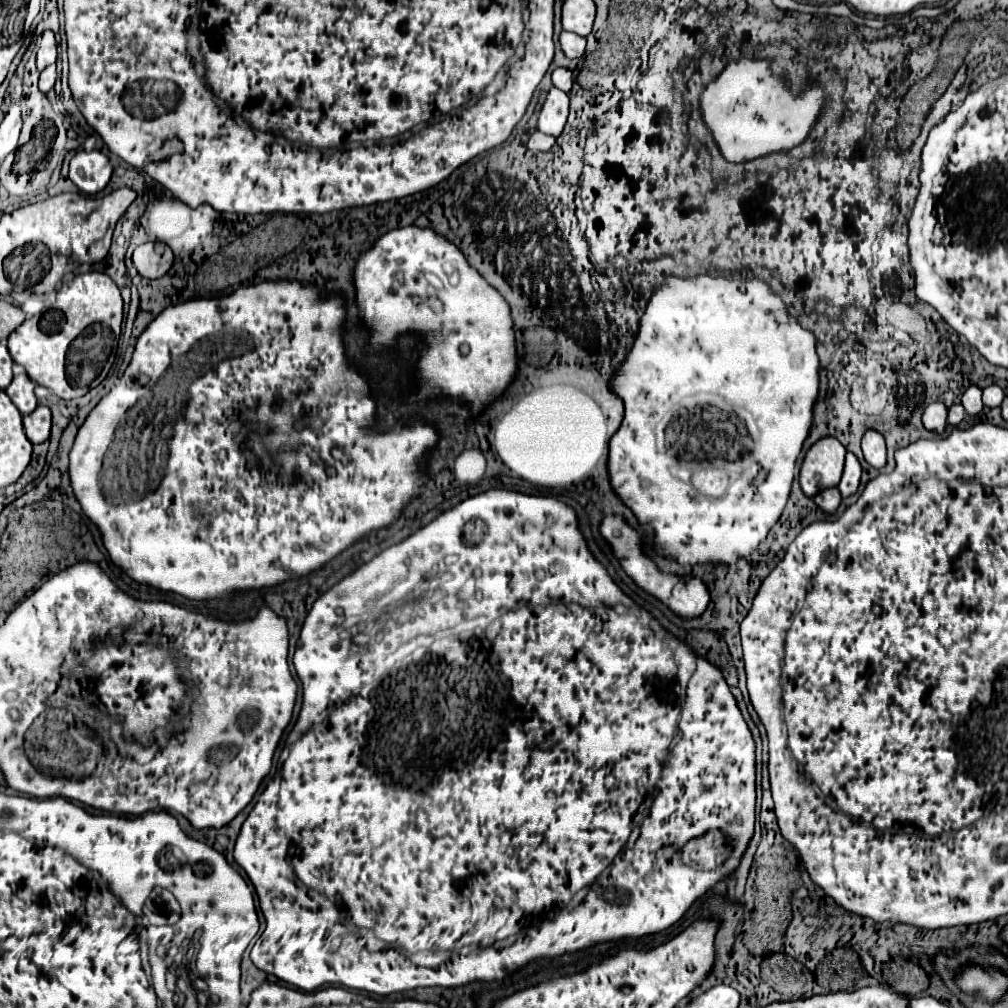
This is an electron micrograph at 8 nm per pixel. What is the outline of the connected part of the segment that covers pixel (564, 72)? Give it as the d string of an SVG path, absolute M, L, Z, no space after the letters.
M558 67L558 69L554 69L554 73L552 73L552 83L554 83L554 87L558 87L560 91L570 93L570 89L572 89L572 85L574 85L574 75L572 75L572 71L566 69L566 67Z

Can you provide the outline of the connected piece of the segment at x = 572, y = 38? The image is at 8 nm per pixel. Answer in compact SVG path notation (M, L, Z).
M562 31L560 45L562 45L562 51L568 59L580 59L584 55L584 49L586 49L586 39L576 35L576 33Z

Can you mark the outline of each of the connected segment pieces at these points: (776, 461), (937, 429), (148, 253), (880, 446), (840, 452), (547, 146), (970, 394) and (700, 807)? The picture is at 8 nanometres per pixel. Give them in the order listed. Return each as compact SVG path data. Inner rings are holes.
M708 275L694 279L668 277L648 301L634 347L622 361L618 375L610 379L610 387L622 397L626 407L622 427L610 439L610 483L618 497L636 513L638 521L654 527L660 553L676 557L678 563L686 565L736 563L740 557L746 557L782 515L794 479L794 461L812 425L812 405L818 395L818 355L814 335L788 315L782 299L760 279L728 281L724 277L714 279ZM696 393L714 393L730 405L746 409L752 413L758 427L758 437L748 453L748 467L734 483L730 483L726 495L720 499L708 499L696 493L690 483L672 475L687 474L689 466L701 463L678 459L680 465L672 465L670 469L666 449L660 449L656 433L664 415L672 411L680 399Z
M934 401L930 403L926 409L924 409L924 415L922 415L922 423L928 431L934 431L934 433L942 433L944 427L946 427L946 405L940 403L940 401Z
M144 243L134 249L132 261L142 277L160 279L170 271L174 263L174 253L164 243Z
M868 429L862 437L862 451L864 451L864 459L880 469L886 465L886 445L884 445L884 435L876 429Z
M836 437L818 439L804 455L800 467L800 487L814 497L826 487L838 485L844 469L846 447Z
M536 131L536 133L532 133L532 137L530 137L530 141L528 141L528 149L530 149L530 151L546 153L546 151L550 151L550 149L554 147L554 141L556 141L554 137Z
M970 385L966 391L964 391L964 395L962 395L962 405L964 405L964 409L966 409L966 413L970 413L970 415L978 415L980 411L982 411L982 389L980 387L976 387L976 385Z
M492 488L492 489L490 489L490 490L488 490L488 491L484 491L484 492L483 492L483 493L480 493L480 494L478 494L478 495L476 495L476 496L473 496L473 497L470 497L470 498L468 498L468 499L466 499L466 500L464 500L464 501L462 501L462 503L460 503L460 505L456 505L456 507L454 507L454 509L450 509L450 511L446 511L446 513L442 513L442 514L440 514L440 515L439 515L439 516L438 516L438 517L437 517L437 518L436 518L436 519L434 519L434 520L433 520L433 521L432 521L432 522L430 522L430 523L429 523L429 524L428 524L428 525L426 525L426 526L425 526L425 527L423 527L423 528L421 528L421 529L420 529L420 531L416 531L416 533L414 533L414 535L410 535L410 537L408 537L408 539L404 539L404 541L402 541L402 543L396 543L396 545L392 545L392 547L388 547L388 549L384 549L384 551L382 551L382 553L380 553L380 555L376 555L376 557L374 557L374 559L372 559L372 561L368 561L368 563L364 563L364 565L360 565L360 567L358 567L358 569L356 569L356 571L354 571L354 573L350 573L350 575L348 575L348 577L344 577L344 579L342 579L342 581L340 581L340 583L336 583L336 585L334 585L334 587L332 587L332 589L330 589L330 591L326 591L326 593L324 593L324 595L322 595L322 597L320 597L320 599L316 599L316 603L314 603L314 605L312 605L312 609L310 609L310 613L308 613L308 615L306 615L306 621L304 621L304 625L302 625L302 631L300 631L300 639L298 639L298 647L296 647L296 653L294 653L294 667L296 667L296 675L298 675L298 679L300 679L300 683L302 683L302 711L300 711L300 715L298 715L298 721L296 721L296 725L294 725L294 729L292 729L292 733L290 733L290 735L296 735L296 737L300 737L300 735L302 735L302 737L300 737L300 739L298 739L298 741L294 741L294 743L292 743L292 745L290 745L290 755L288 755L288 759L286 759L286 761L284 761L284 765L282 765L282 773L280 773L280 791L278 791L278 803L276 803L276 819L274 819L274 825L254 825L254 827L250 827L250 829L252 829L252 831L254 831L254 835L256 835L256 837L260 837L260 835L262 835L262 841L258 841L258 843L256 843L256 845L254 845L254 843L252 843L252 847L258 847L258 851L256 851L256 857L252 857L252 853L250 853L250 861L246 861L246 859L242 859L242 865L240 865L240 867L242 867L242 869L244 869L244 871L246 871L246 875L248 875L248 879L250 879L250 881L252 881L252 885L254 885L254 889L256 889L256 895L258 895L258 899L260 899L260 909L262 909L262 913L264 913L264 919L266 919L266 929L264 929L264 933L262 933L262 935L260 935L260 939L258 939L258 941L256 941L256 945L254 945L254 947L252 947L252 953L250 953L250 959L252 959L252 963L254 963L254 965L256 965L256 967L258 967L258 969L262 969L262 971L266 971L266 973L270 973L270 975L274 975L274 977L278 977L278 979L280 979L280 981L286 981L286 983L290 983L290 985L294 985L294 987L296 987L296 989L302 989L302 991L314 991L314 989L320 989L320 987L324 987L324 985L342 985L342 987L348 987L348 989L356 989L356 991L366 991L366 993L368 993L368 994L376 994L376 995L390 995L390 994L391 994L391 993L398 993L398 991L410 991L410 989L418 989L418 987L464 987L464 985L468 985L468 983L474 983L474 981L486 981L486 983L490 983L490 981L502 981L502 979L504 979L504 977L506 977L506 975L510 975L510 973L514 973L514 971L518 971L518 969L522 969L522 967L526 967L526 965L528 965L528 963L532 963L532 961L536 961L536 959L556 959L556 957L560 957L560 955L564 955L564 953L576 953L576 951L582 951L582 949L588 949L588 947L594 947L594 945L598 945L598 943L608 943L608 941L618 941L618 939L640 939L640 937L646 937L646 935L654 935L654 933L660 933L660 931L664 931L664 929L668 929L668 927L672 927L672 925L674 925L674 923L676 923L676 921L680 921L680 919L682 919L682 917L684 917L684 913L686 913L686 911L688 911L688 909L690 909L690 907L692 907L692 905L694 905L694 903L696 903L696 899L698 899L698 897L702 897L702 895L706 895L706 893L708 893L708 891L710 891L710 889L712 889L712 887L714 887L714 885L716 885L716 883L720 883L720 881L722 881L722 879L726 879L726 877L730 877L730 875L732 875L732 873L734 873L734 871L736 871L736 869L738 869L738 865L740 865L740 859L742 859L742 855L744 855L744 853L746 853L746 849L748 849L748 843L750 843L750 839L752 839L752 837L754 837L754 821L756 821L756 745L754 745L754 737L752 737L752 733L750 733L750 729L748 729L748 725L746 725L746 721L744 721L744 717L742 717L742 711L740 711L740 709L738 709L738 705L736 705L736 699L734 699L734 695L732 695L732 693L730 693L730 687L728 687L728 683L726 683L726 679L724 679L724 675L722 675L722 671L720 671L720 669L718 669L718 667L716 667L716 665L712 665L712 663L708 663L708 661L706 661L706 659L702 659L702 657L700 657L700 656L698 656L698 655L697 655L697 654L696 654L696 653L695 653L695 652L694 652L694 650L693 650L693 649L692 649L692 648L691 648L691 647L690 647L690 646L688 646L688 645L687 645L687 644L685 644L685 643L683 643L683 642L681 642L681 641L680 641L680 640L679 640L679 639L673 639L673 640L672 640L672 642L671 642L671 645L669 645L669 649L668 649L668 641L670 641L670 637L666 637L666 635L668 635L668 631L666 631L666 629L664 629L664 627L662 627L662 625L660 625L660 623L658 623L658 621L656 621L656 619L654 619L654 617L650 617L650 613L648 613L648 611L644 611L644 609L640 609L640 607L638 607L638 605L636 605L636 603L634 603L634 601L632 601L632 599L630 599L630 597L628 597L628 595L626 595L626 593L622 593L622 591L620 591L620 587L618 587L618 585L616 585L616 583L614 583L614 579L612 579L612 577L610 577L610 575L608 575L608 571L606 571L606 567L604 567L604 565L602 565L602 563L600 563L600 561L598 561L598 559L596 559L596 557L594 557L594 555L592 555L592 553L590 553L590 549L588 549L588 543L586 543L586 539L584 539L584 535L582 535L582 531L580 531L580 521L578 521L578 515L576 515L576 511L574 511L574 509L572 509L572 507L570 507L570 505L566 505L566 503L562 503L562 501L558 501L558 499L552 499L552 497L551 497L551 496L545 496L545 495L539 495L539 496L536 496L536 495L527 495L527 494L524 494L524 493L520 493L520 492L518 492L518 491L511 491L511 490L510 490L510 489L498 489L498 488ZM476 519L480 519L480 521L484 521L484 525L486 525L486 533L484 533L484 537L482 537L482 541L480 541L480 543L476 543L476 545L468 545L468 543L466 543L466 539L464 539L464 527L466 527L466 525L468 525L468 523L470 523L470 521L476 521ZM450 559L452 559L452 561L456 561L456 579L458 579L458 577L460 577L460 571L462 571L462 579L474 579L474 585L476 585L476 591L474 591L474 595L476 595L476 615L474 615L474 617L470 617L470 619L468 619L468 617L460 617L460 615L458 615L458 623L456 623L456 625L452 625L452 627L448 627L448 629L442 629L442 625L434 625L434 621L432 621L432 619L434 619L434 617L428 617L428 613L430 613L430 615L432 615L432 613L434 613L434 611L432 611L432 609L434 609L434 605L428 605L428 603L426 603L426 597L424 597L424 593L426 593L426 587L428 587L428 581L422 581L422 573L428 573L428 571L432 571L432 569L434 569L434 567L436 567L436 565L444 565L444 569L450 569ZM566 603L582 603L582 607L558 607L558 605L566 605ZM426 623L432 623L432 625L430 625L430 627L432 627L432 629L430 629L430 633L426 633L426 627L424 627L424 625L426 625ZM466 631L472 631L472 633L478 633L478 635L479 635L479 634L480 634L480 632L481 632L481 633L482 633L482 635L480 635L480 637L474 637L474 641L466 641L466 639L462 639L462 637L460 637L460 633L466 633ZM358 645L360 645L360 649L362 649L362 647L368 647L368 653L366 653L366 655L364 655L364 657L350 657L350 655L352 655L352 653L356 653L356 651L358 651ZM300 723L308 723L308 729L306 729L306 731L304 731L304 733L302 733L302 731L298 731L298 729L300 729ZM708 829L722 829L722 831L724 831L724 833L726 833L726 837L732 837L732 839L734 839L734 849L732 849L732 855L730 855L730 857L728 857L728 859L726 859L726 861L724 861L724 863L722 863L722 865L718 865L718 867L716 867L716 869L714 869L714 871L696 871L696 869L692 869L692 867L682 867L682 865L680 865L680 861L678 861L678 859L676 859L676 857L672 857L672 859L670 859L670 861L668 861L668 863L658 863L658 859L656 859L656 851L658 851L658 849L662 849L662 847L666 847L666 845L670 845L670 847L680 847L680 845L684 845L684 843L686 843L686 841L690 841L690 839L692 839L692 837L698 837L698 835L702 835L702 833L706 833L706 831L708 831ZM586 887L594 887L594 889L596 889L596 891L598 891L598 893L596 893L596 891L588 891L588 893L586 893L586 897L584 897L584 899L582 899L582 903L578 903L578 905L572 905L572 901L574 901L574 897L576 897L576 893L578 893L578 891L582 891L582 889L586 889ZM536 915L542 915L542 925L530 925L530 921L532 921L532 917L536 917ZM510 937L514 937L514 939L516 939L516 941L514 941L514 943L510 943L510 947L506 947L506 945L504 945L504 943L500 943L500 941L506 941L506 939L510 939Z

